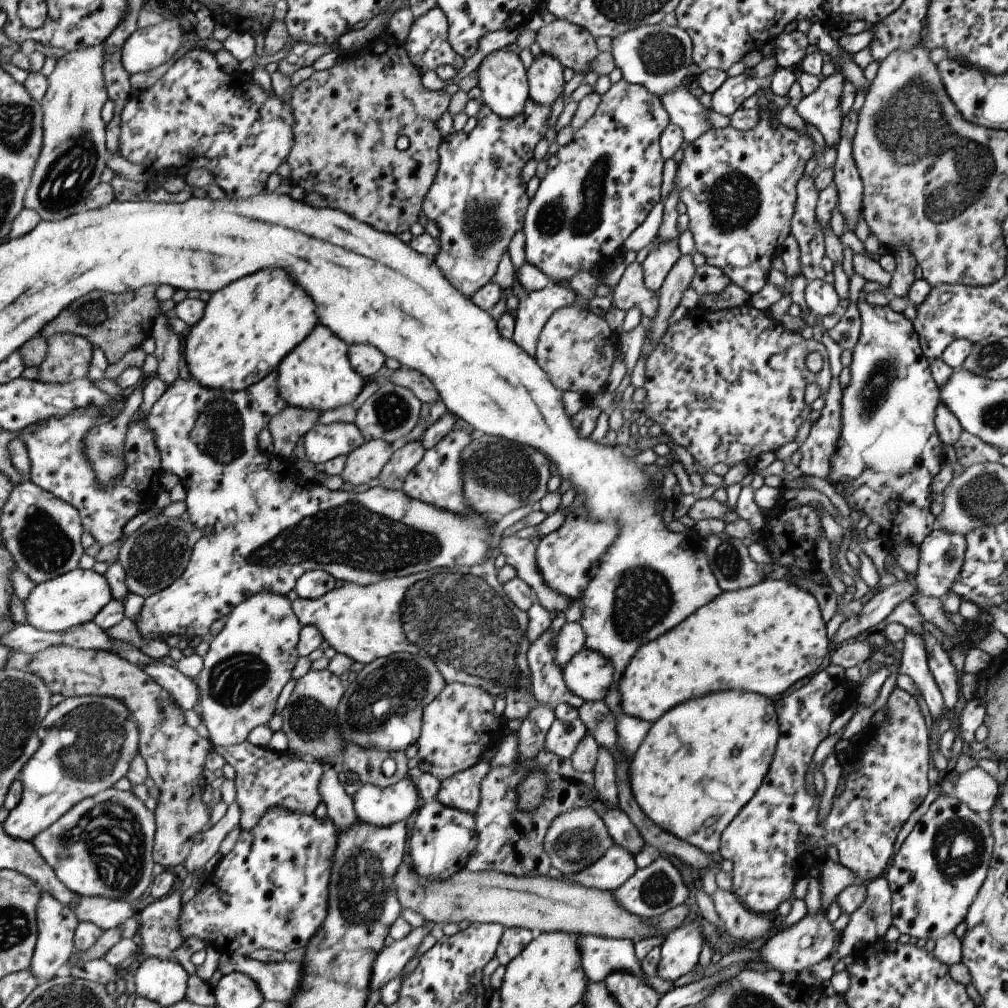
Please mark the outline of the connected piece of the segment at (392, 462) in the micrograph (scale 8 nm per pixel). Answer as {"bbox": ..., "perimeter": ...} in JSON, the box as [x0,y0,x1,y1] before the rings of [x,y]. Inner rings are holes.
{"bbox":[377,437,424,490],"perimeter":[[[420,437],[406,442],[391,453],[390,459],[383,465],[377,478],[379,485],[386,489],[399,490],[405,475],[421,460],[424,453]]]}

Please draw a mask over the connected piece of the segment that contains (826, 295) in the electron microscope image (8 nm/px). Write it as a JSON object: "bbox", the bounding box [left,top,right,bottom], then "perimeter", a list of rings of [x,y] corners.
{"bbox":[804,279,839,316],"perimeter":[[[812,279],[804,289],[805,304],[814,316],[827,316],[838,311],[839,298],[833,285],[824,279]]]}

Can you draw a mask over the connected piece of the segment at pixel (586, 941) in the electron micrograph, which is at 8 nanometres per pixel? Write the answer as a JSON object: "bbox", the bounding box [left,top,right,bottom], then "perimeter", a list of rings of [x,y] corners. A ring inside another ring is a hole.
{"bbox":[577,935,672,996],"perimeter":[[[577,935],[581,966],[589,982],[601,982],[609,973],[623,971],[645,981],[660,996],[672,989],[672,983],[657,976],[646,977],[634,955],[634,942],[597,935]]]}

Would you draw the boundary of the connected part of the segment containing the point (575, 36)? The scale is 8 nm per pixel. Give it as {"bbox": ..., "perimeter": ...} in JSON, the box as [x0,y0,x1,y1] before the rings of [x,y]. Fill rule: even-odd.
{"bbox":[535,19,598,73],"perimeter":[[[554,19],[536,30],[535,42],[539,45],[541,52],[556,58],[563,68],[567,67],[574,73],[585,71],[598,53],[595,39],[587,30],[563,19]]]}

